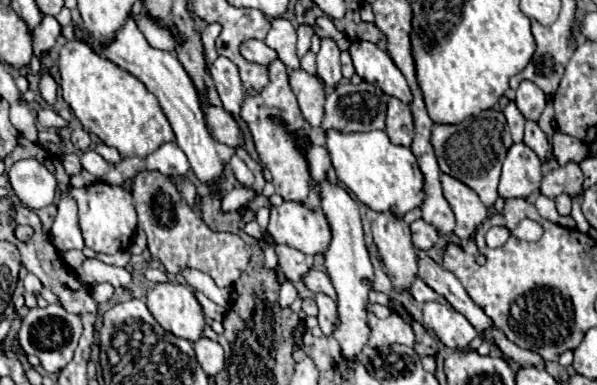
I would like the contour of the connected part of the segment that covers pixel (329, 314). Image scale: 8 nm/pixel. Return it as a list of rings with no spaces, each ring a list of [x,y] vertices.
[[[316,293],[314,301],[318,305],[318,323],[324,335],[332,335],[332,325],[336,323],[336,301],[324,293]]]

